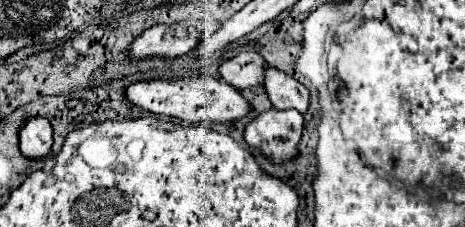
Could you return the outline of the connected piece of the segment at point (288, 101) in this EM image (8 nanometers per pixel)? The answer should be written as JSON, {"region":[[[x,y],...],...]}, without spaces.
{"region":[[[265,68],[265,80],[263,86],[267,90],[267,96],[271,100],[271,104],[279,110],[287,110],[287,108],[295,108],[301,114],[307,110],[309,106],[309,90],[297,82],[295,78],[279,72],[277,68]]]}

